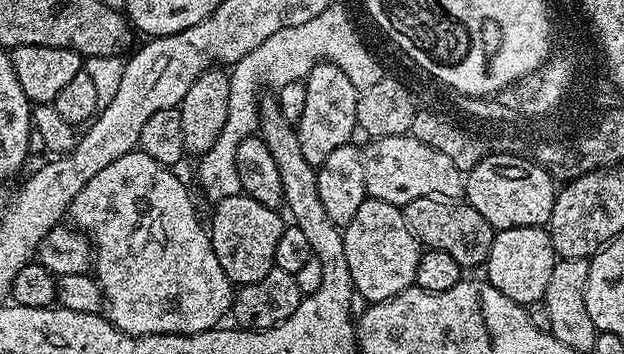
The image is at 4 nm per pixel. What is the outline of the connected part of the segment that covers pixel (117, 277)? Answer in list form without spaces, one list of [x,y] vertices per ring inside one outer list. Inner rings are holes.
[[[135,148],[130,153],[120,156],[120,160],[112,160],[108,168],[96,172],[88,184],[84,184],[81,192],[74,197],[68,211],[73,225],[79,231],[85,232],[92,239],[92,270],[98,282],[102,286],[102,297],[104,299],[104,310],[117,330],[130,334],[134,338],[143,338],[149,334],[199,334],[205,330],[213,330],[219,325],[222,317],[229,315],[232,310],[232,303],[236,293],[230,278],[220,268],[220,260],[216,260],[216,252],[210,243],[210,236],[207,227],[198,219],[194,211],[194,202],[186,191],[186,186],[174,175],[175,171],[169,166],[161,166],[152,156],[148,156],[140,148]]]

